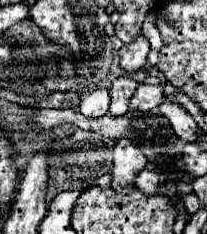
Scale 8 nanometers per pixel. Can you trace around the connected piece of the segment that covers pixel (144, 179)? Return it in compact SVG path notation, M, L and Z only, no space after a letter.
M142 172L138 174L138 180L136 180L136 188L142 190L142 194L146 196L156 196L158 194L158 186L160 186L160 176L156 172Z

